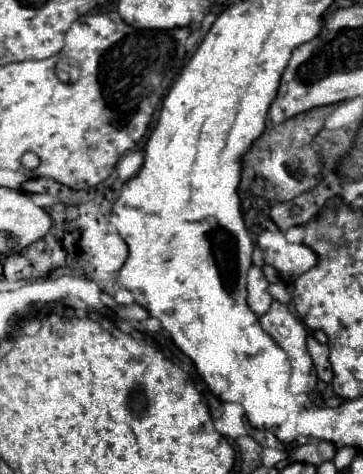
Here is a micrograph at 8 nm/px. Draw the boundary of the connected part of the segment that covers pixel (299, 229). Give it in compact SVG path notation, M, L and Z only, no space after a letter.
M297 225L289 228L287 231L280 230L282 234L284 234L284 238L286 238L286 242L290 242L290 244L302 244L304 246L304 237L305 232L304 226Z

